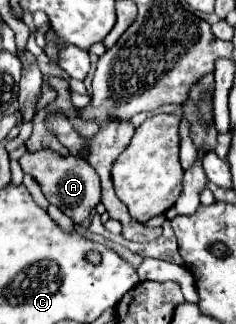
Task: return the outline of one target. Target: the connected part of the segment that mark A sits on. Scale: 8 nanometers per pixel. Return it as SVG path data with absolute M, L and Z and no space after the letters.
M42 147L36 153L24 153L18 159L18 163L24 169L24 173L28 173L36 179L36 183L40 185L46 199L52 205L56 205L64 215L68 215L74 223L82 223L90 215L90 211L100 203L98 175L94 173L94 169L90 169L88 161L84 161L84 159L72 157L72 155L64 157L58 151Z

